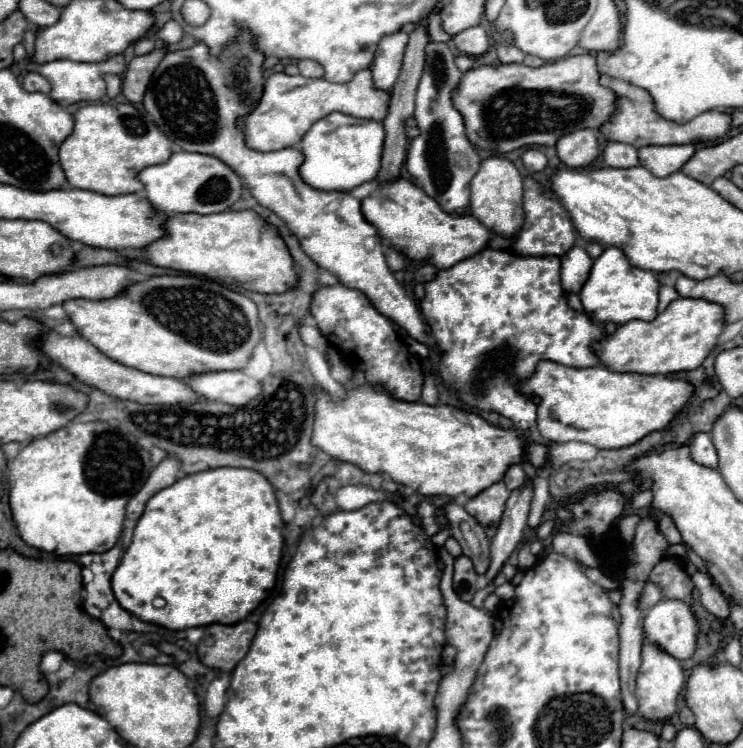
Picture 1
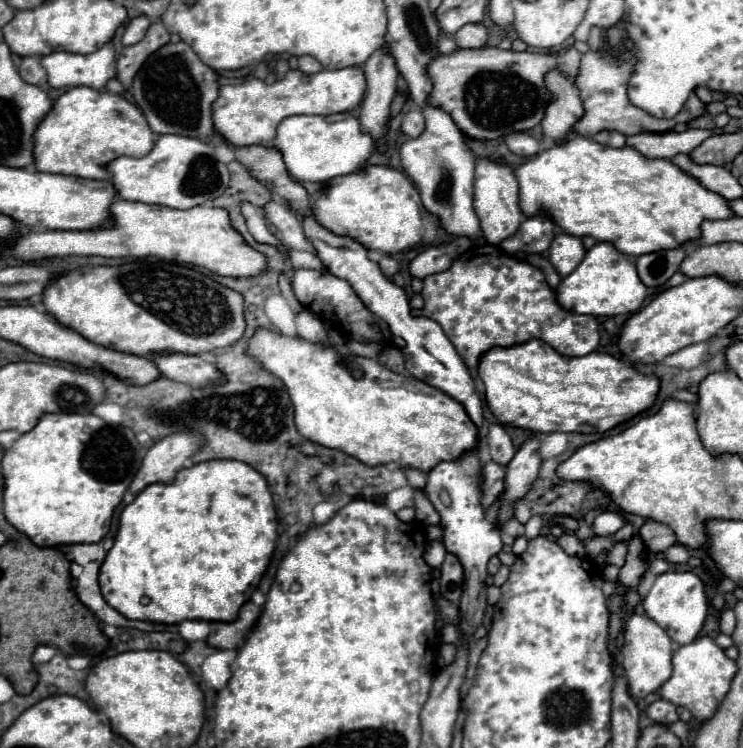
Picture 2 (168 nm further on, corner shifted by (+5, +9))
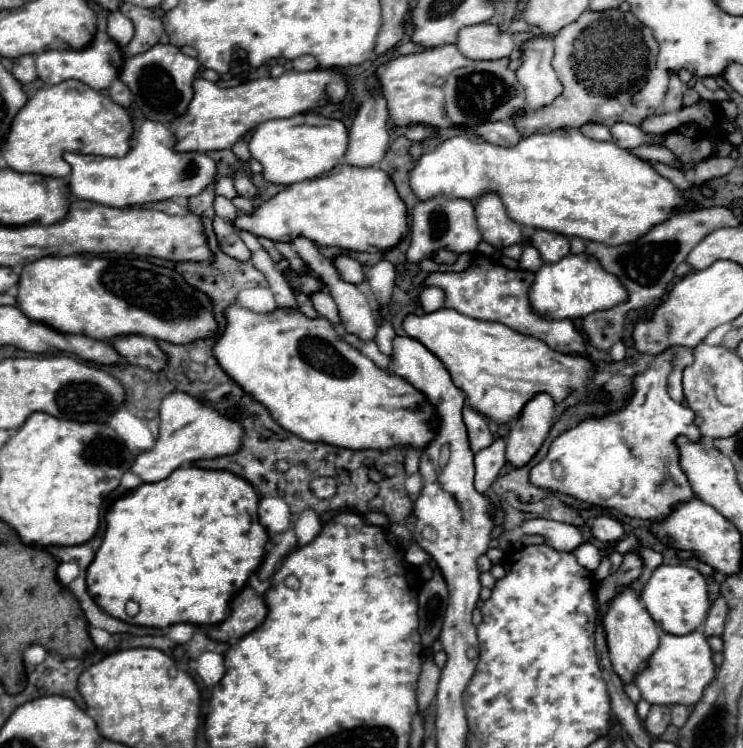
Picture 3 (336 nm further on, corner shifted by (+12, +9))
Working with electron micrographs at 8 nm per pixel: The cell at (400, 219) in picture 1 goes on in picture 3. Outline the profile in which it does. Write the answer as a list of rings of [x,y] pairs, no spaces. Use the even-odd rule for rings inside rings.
[[[342,163],[340,167],[332,169],[328,175],[286,187],[274,199],[260,205],[250,217],[244,213],[238,213],[236,225],[254,235],[268,237],[272,241],[288,243],[296,235],[302,235],[302,237],[312,239],[316,245],[340,247],[346,251],[374,251],[374,247],[380,251],[388,251],[396,247],[408,235],[406,211],[408,211],[406,203],[396,191],[396,185],[386,171],[376,169],[376,167],[352,167],[348,163]]]

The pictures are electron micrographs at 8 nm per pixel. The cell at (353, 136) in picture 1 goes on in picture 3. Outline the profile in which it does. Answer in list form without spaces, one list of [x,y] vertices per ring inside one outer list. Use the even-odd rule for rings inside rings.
[[[294,115],[288,119],[272,119],[256,127],[250,135],[250,153],[264,167],[264,179],[280,185],[294,185],[330,173],[342,163],[348,147],[348,131],[340,119]]]

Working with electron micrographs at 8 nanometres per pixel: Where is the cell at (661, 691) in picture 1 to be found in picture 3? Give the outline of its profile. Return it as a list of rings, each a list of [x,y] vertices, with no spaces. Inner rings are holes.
[[[632,587],[622,589],[610,601],[608,613],[604,617],[604,627],[606,627],[606,641],[608,641],[608,651],[614,671],[624,683],[634,683],[636,675],[644,671],[644,667],[648,667],[648,659],[652,657],[652,651],[656,651],[660,643],[660,627],[648,615],[648,611],[640,603],[640,597]]]

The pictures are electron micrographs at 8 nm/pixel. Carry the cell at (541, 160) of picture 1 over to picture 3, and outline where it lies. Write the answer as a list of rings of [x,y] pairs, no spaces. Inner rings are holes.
[[[500,121],[500,123],[482,123],[480,127],[470,129],[474,133],[478,133],[482,139],[486,139],[488,143],[500,145],[500,147],[512,147],[516,145],[522,137],[516,131],[512,121]]]

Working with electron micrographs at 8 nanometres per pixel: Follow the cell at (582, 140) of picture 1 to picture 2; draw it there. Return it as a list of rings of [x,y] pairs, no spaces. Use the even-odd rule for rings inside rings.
[[[551,69],[543,81],[547,91],[551,93],[551,103],[547,105],[547,111],[541,123],[543,135],[555,141],[561,141],[571,133],[575,121],[581,119],[583,115],[579,91],[571,83],[571,79],[565,77],[559,69]]]

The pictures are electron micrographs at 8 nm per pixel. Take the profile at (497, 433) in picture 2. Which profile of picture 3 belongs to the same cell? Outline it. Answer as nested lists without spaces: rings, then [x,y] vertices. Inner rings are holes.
[[[470,405],[464,407],[464,423],[468,427],[468,437],[470,437],[470,447],[474,453],[478,453],[480,449],[486,449],[494,443],[494,437],[488,429],[488,423],[484,419],[484,415],[480,415],[478,411],[474,411]]]

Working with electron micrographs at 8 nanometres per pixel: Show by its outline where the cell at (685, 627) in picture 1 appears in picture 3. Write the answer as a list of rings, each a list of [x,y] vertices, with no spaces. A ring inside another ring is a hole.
[[[660,565],[642,589],[642,601],[650,617],[670,635],[688,635],[696,631],[706,619],[710,607],[704,575],[686,565]]]

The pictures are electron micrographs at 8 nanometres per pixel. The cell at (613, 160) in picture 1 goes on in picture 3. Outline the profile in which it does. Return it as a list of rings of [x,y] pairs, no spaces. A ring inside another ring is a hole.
[[[584,125],[580,127],[580,131],[590,137],[590,139],[596,139],[596,141],[612,141],[612,135],[610,135],[610,129],[604,127],[604,125]]]

